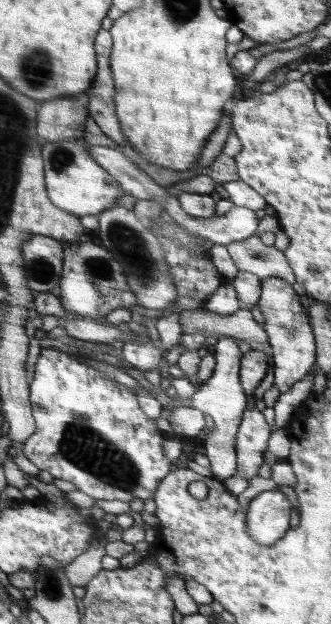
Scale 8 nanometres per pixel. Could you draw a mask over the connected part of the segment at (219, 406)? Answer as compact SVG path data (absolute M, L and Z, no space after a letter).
M232 337L218 338L215 346L216 365L213 374L192 394L191 398L170 398L168 395L161 397L161 403L168 410L173 407L191 407L209 414L215 422L215 427L209 438L205 440L203 454L211 461L211 469L214 478L227 479L235 475L236 460L236 436L242 421L243 413L246 411L247 397L240 383L240 364L244 353L233 341Z

